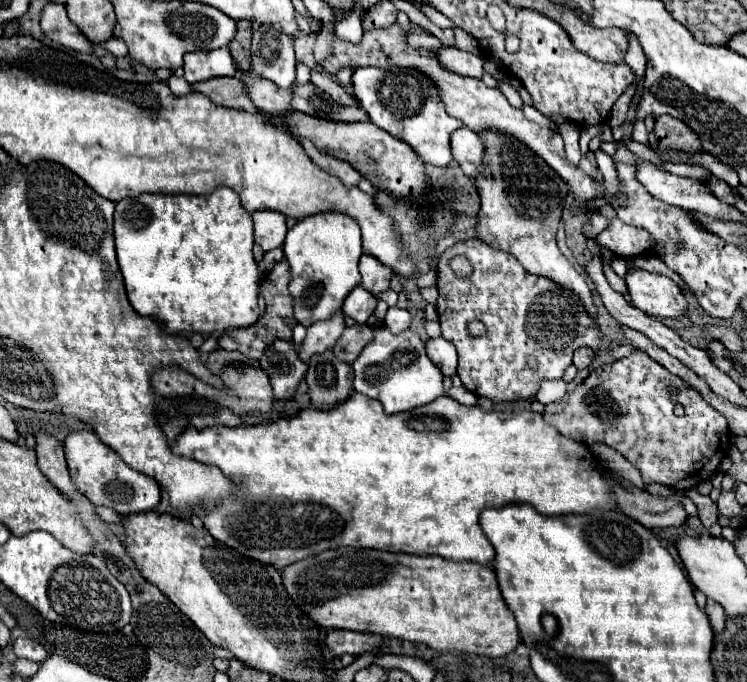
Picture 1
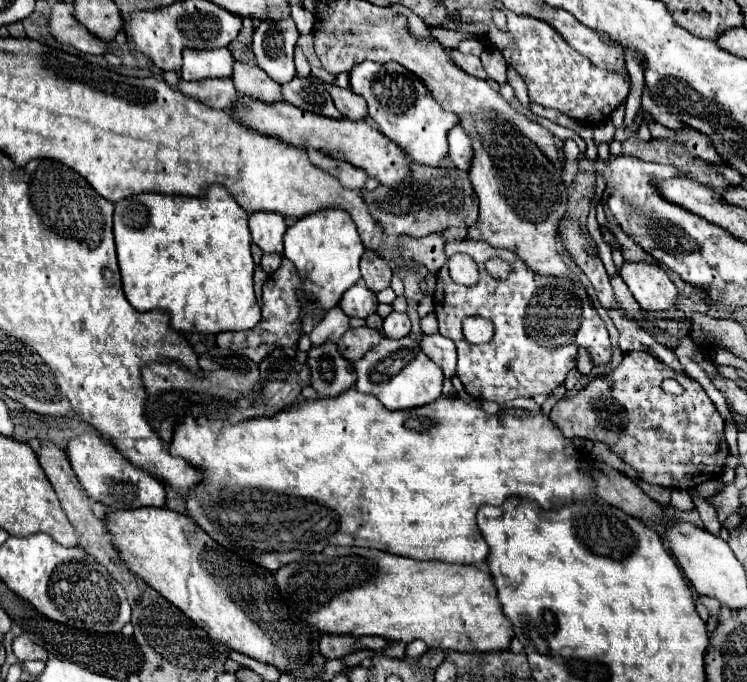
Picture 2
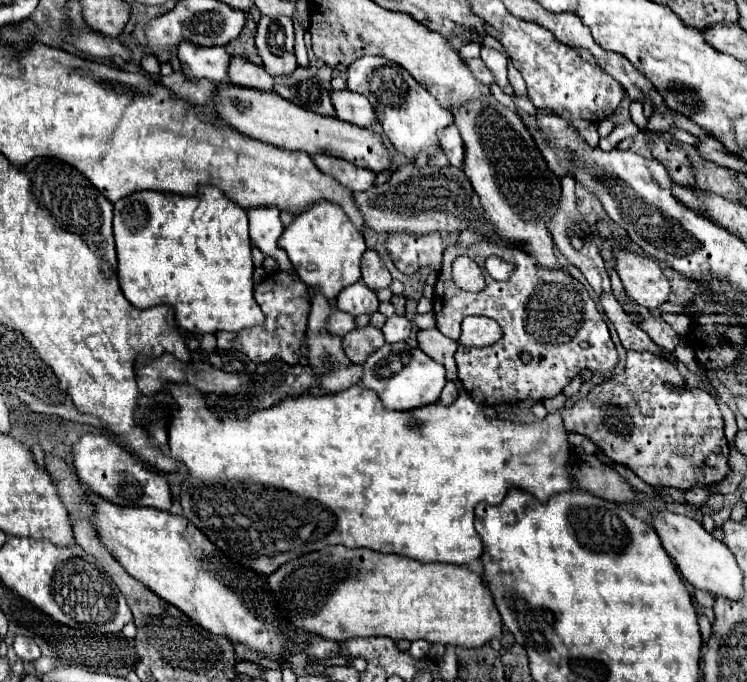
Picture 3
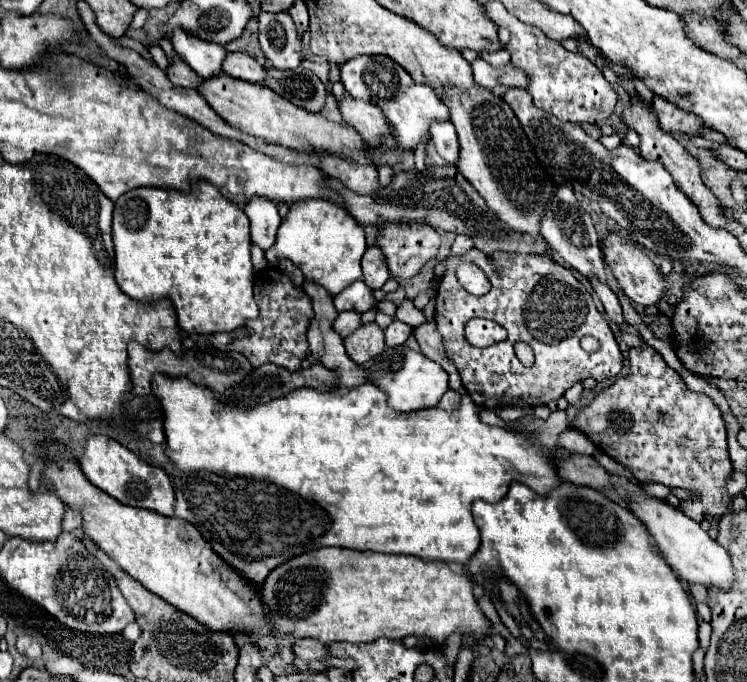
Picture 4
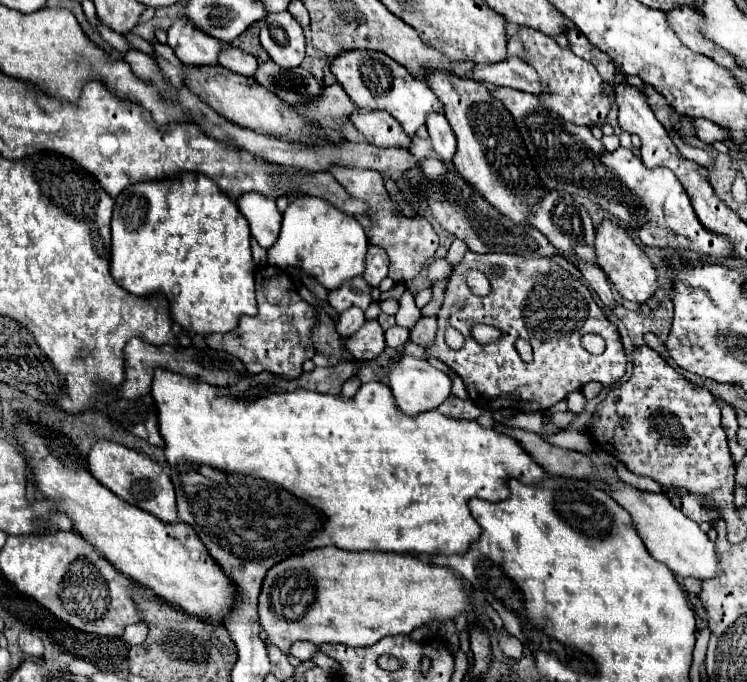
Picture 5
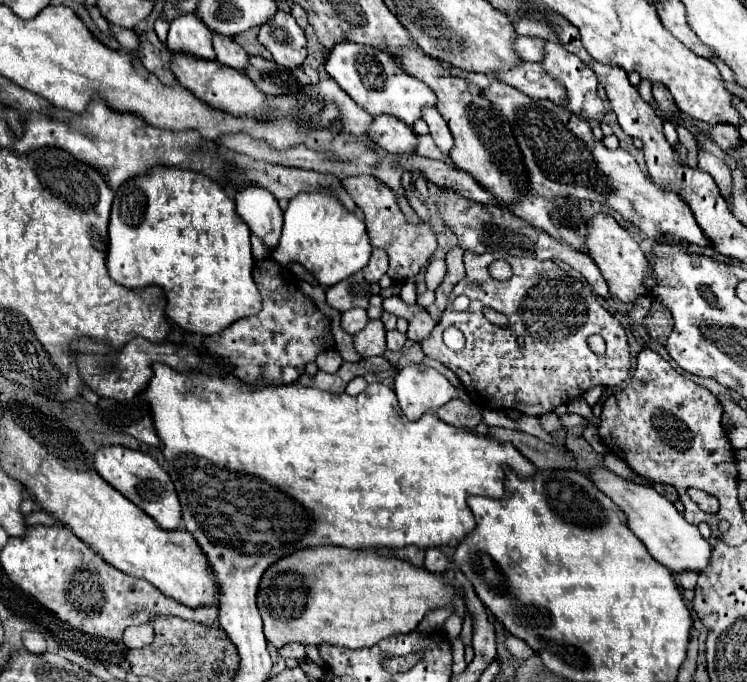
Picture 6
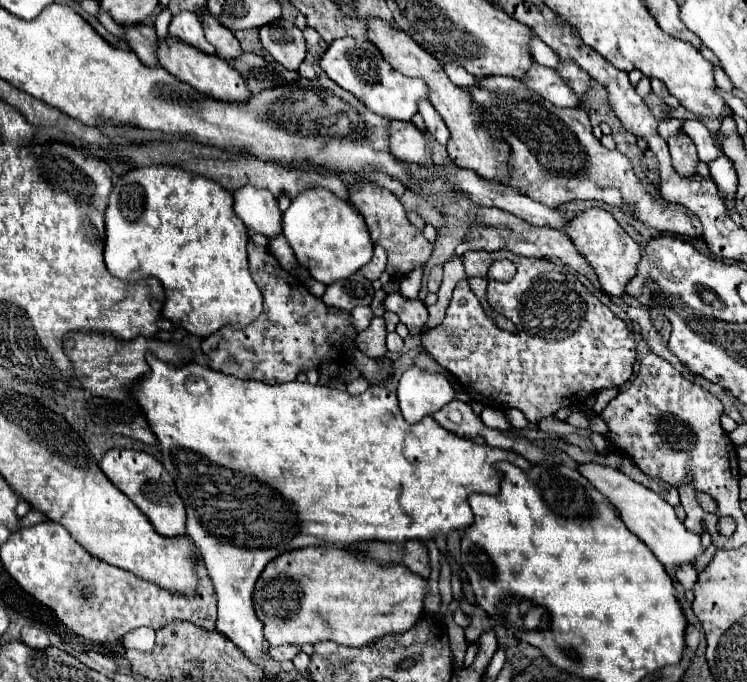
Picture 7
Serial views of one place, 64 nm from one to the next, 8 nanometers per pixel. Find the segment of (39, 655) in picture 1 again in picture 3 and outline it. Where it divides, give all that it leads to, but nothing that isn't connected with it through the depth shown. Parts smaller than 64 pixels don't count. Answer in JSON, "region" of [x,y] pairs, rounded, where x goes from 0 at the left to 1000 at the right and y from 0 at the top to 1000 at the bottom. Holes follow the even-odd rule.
{"region":[[[21,933],[21,938],[19,938],[19,953],[21,953],[21,959],[24,959],[27,968],[43,971],[43,968],[51,968],[51,965],[54,965],[54,950],[51,950],[51,944],[48,944],[43,935],[37,935],[37,933]]]}

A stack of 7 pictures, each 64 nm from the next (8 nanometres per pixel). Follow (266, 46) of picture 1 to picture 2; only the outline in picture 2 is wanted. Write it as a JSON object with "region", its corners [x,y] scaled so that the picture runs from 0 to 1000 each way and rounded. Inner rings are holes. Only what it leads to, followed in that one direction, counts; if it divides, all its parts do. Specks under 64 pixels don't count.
{"region":[[[391,26],[380,29],[351,29],[340,47],[340,82],[345,97],[380,123],[396,111],[394,100],[394,65],[399,59],[399,44]]]}

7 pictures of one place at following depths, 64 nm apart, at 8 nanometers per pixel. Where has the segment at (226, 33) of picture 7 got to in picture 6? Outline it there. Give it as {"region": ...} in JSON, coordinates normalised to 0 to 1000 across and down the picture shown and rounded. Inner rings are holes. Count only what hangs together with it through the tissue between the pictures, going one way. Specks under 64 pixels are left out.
{"region":[[[284,47],[284,65],[286,65],[289,88],[295,94],[316,100],[316,103],[327,103],[332,97],[332,79],[324,73],[321,65],[316,65],[313,56]]]}

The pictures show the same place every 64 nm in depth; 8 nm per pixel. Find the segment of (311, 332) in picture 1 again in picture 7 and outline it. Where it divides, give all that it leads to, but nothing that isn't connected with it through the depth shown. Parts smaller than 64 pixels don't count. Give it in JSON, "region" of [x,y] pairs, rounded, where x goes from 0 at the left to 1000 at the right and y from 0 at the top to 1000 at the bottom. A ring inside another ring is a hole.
{"region":[[[479,449],[479,452],[474,452],[474,455],[469,457],[469,463],[471,463],[471,469],[474,469],[474,478],[477,478],[479,484],[487,484],[487,481],[495,478],[495,472],[498,472],[498,466],[501,466],[501,457],[498,457],[498,452],[493,452],[493,449]]]}

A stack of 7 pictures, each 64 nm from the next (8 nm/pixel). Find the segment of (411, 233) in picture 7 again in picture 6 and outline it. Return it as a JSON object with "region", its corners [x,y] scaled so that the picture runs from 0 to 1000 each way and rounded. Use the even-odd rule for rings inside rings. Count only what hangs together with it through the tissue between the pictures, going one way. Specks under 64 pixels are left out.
{"region":[[[469,258],[463,264],[458,264],[461,276],[466,279],[466,284],[471,287],[471,293],[477,296],[477,302],[487,311],[487,323],[490,323],[490,334],[493,334],[493,346],[498,361],[506,361],[511,367],[517,367],[519,378],[522,378],[522,393],[519,393],[519,405],[525,411],[538,411],[538,408],[554,408],[560,402],[560,396],[576,381],[576,375],[584,367],[584,343],[570,331],[570,328],[549,328],[538,308],[533,305],[530,287],[522,276],[517,276],[514,270],[509,270],[503,261],[495,258]]]}

